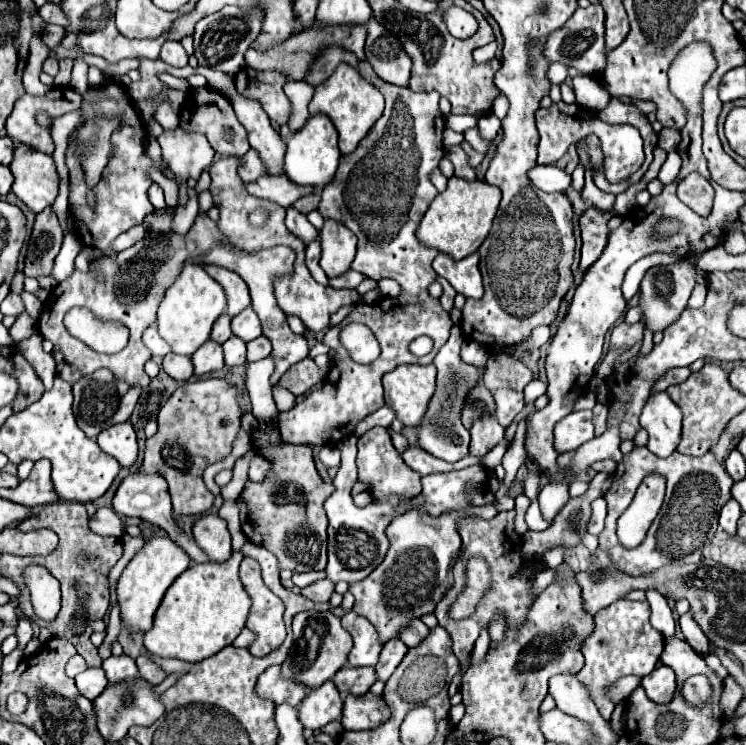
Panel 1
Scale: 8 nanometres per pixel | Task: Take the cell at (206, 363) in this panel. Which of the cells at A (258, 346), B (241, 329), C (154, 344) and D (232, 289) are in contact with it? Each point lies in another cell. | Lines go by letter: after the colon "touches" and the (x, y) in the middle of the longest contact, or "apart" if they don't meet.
A: apart
B: apart
C: apart
D: apart

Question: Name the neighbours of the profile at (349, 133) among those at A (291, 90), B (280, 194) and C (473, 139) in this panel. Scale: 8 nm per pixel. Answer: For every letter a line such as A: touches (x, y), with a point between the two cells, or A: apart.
A: touches (310, 101)
B: apart
C: apart

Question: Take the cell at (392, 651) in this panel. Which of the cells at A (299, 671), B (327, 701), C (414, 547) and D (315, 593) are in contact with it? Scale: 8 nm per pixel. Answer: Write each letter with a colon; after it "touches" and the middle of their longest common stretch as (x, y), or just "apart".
A: apart
B: apart
C: touches (390, 639)
D: apart

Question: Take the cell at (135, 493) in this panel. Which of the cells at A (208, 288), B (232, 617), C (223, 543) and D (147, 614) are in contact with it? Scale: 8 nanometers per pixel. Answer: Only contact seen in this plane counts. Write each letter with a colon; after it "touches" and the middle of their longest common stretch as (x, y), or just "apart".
A: apart
B: touches (200, 562)
C: touches (200, 548)
D: touches (182, 548)

